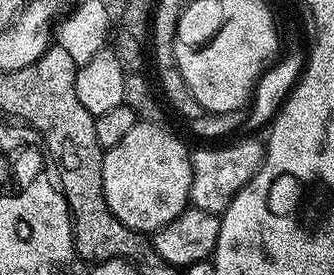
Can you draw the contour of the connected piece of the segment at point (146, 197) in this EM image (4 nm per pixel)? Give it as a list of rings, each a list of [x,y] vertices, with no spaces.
[[[134,124],[127,136],[102,157],[102,195],[106,197],[106,206],[126,228],[133,229],[135,233],[153,234],[186,211],[193,178],[191,149],[186,149],[185,142],[162,124]]]

